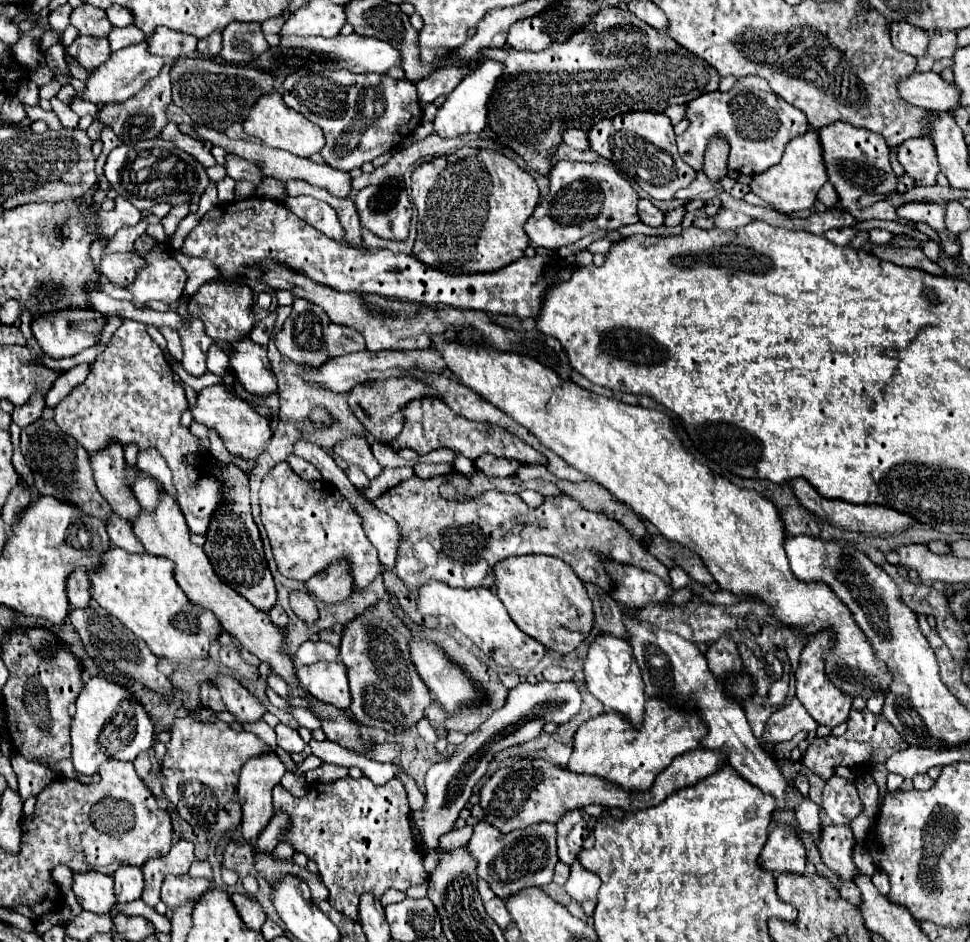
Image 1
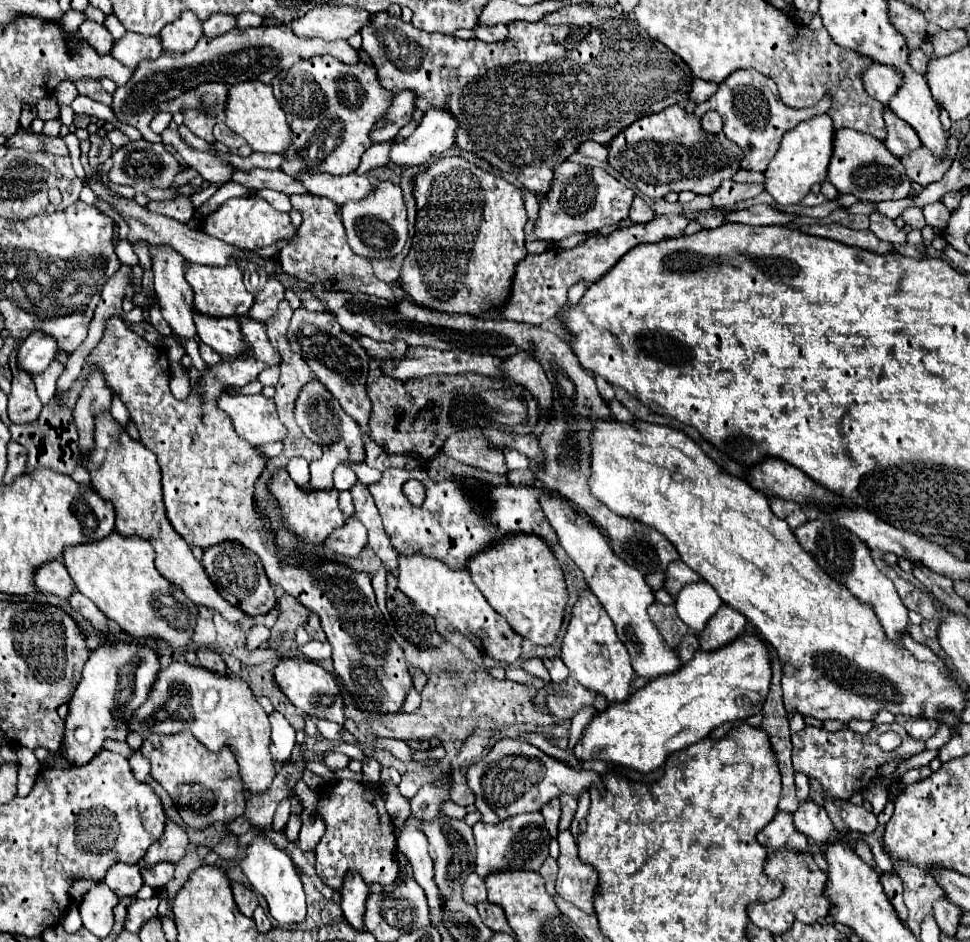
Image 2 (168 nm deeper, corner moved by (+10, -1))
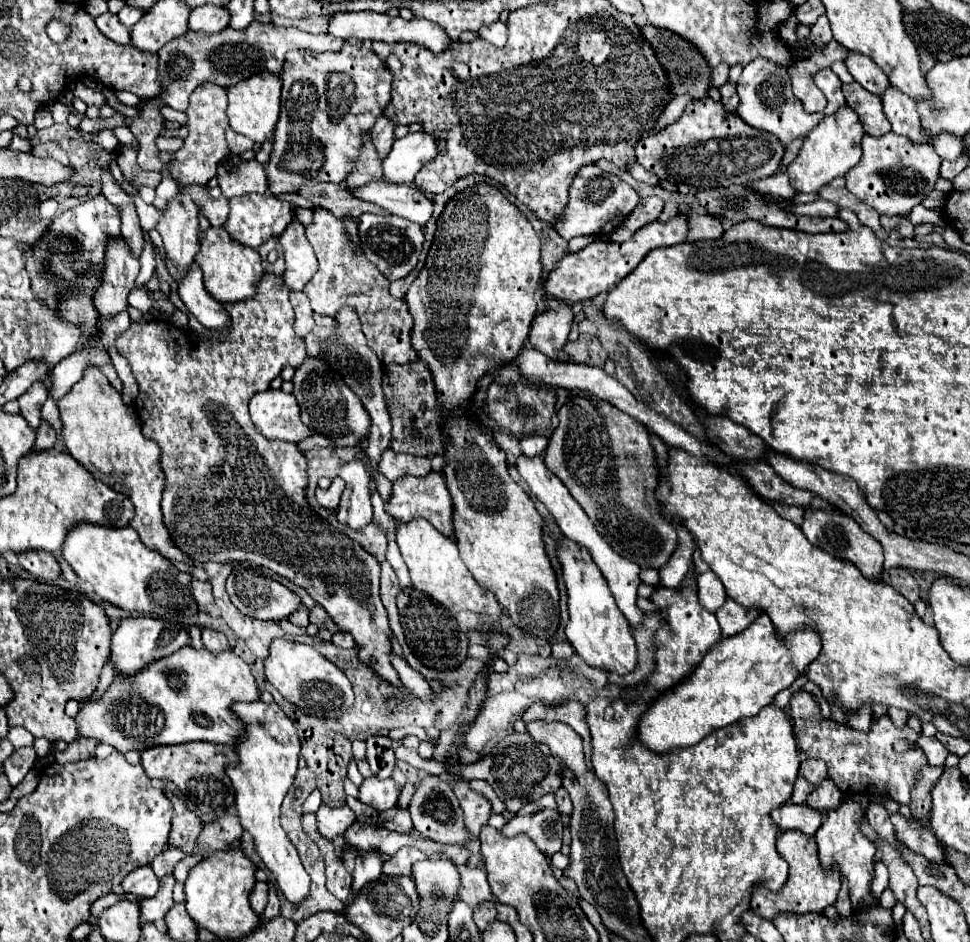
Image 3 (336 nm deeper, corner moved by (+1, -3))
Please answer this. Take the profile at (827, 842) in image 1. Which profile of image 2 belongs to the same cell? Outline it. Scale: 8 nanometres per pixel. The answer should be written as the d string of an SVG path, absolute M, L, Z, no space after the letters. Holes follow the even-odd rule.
M804 801L798 807L798 811L794 813L794 825L800 833L804 833L808 839L818 843L820 847L826 847L832 841L840 841L840 833L830 821L826 809L812 801Z

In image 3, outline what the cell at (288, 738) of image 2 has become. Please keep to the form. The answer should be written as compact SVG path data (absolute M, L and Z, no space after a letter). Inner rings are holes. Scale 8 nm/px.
M253 701L249 705L249 715L247 703L235 703L231 705L231 711L235 711L239 715L239 721L243 721L245 725L245 731L243 735L239 735L239 741L235 745L239 761L237 765L229 765L227 769L227 775L235 789L235 811L239 823L255 837L257 853L261 855L261 861L265 863L269 873L275 877L277 889L283 891L291 903L299 905L309 895L309 875L301 865L295 845L289 841L287 833L279 825L279 809L283 797L295 781L301 751L295 723L281 711L275 701Z

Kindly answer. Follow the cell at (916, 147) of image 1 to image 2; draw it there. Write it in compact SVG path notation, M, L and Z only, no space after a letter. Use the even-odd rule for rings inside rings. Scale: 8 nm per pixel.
M890 109L884 113L884 121L886 121L886 147L888 151L894 151L896 157L904 157L910 155L912 151L916 151L920 147L920 139L916 135L916 131L904 123L902 119L898 119Z

